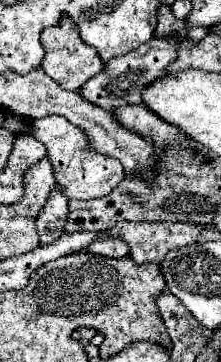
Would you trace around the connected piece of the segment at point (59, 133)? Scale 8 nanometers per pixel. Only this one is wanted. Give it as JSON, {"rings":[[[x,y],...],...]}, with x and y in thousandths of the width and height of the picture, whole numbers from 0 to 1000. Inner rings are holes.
{"rings":[[[226,318],[226,323],[163,329],[145,340],[145,373],[181,395],[199,395],[199,406],[217,417],[208,434],[244,467],[244,489],[253,489],[262,511],[290,522],[290,539],[308,550],[471,544],[561,494],[552,450],[498,428],[462,428],[462,423],[425,417],[398,395],[398,373],[362,351],[299,334],[299,323]]]}

